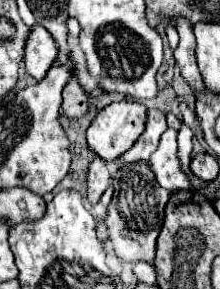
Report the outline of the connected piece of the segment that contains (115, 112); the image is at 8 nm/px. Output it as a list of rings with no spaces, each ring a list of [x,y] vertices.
[[[126,100],[100,110],[86,132],[90,150],[104,160],[116,160],[128,152],[146,128],[146,112],[144,104]]]

